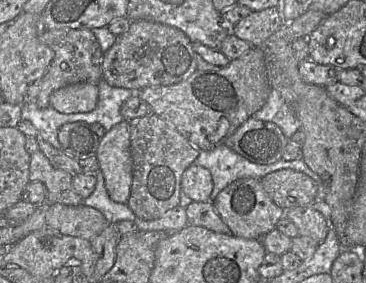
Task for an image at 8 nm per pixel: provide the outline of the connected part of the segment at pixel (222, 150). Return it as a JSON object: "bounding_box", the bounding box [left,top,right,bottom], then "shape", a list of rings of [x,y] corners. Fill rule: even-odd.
{"bounding_box":[194,144,324,203],"shape":[[[223,144],[212,150],[200,151],[194,164],[205,167],[212,175],[213,190],[210,197],[212,203],[225,187],[237,180],[245,178],[260,180],[265,175],[281,169],[293,169],[312,178],[318,186],[318,198],[324,199],[324,184],[302,158],[292,161],[279,160],[273,164],[262,165],[247,160]]]}

